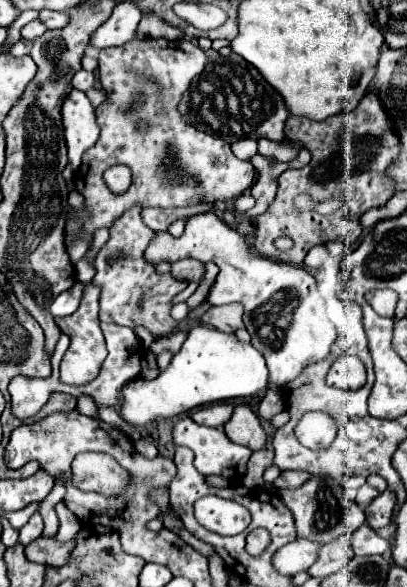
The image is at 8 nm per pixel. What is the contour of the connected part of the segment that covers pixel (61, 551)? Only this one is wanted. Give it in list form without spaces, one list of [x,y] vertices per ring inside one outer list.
[[[41,536],[35,542],[25,546],[25,556],[37,564],[65,566],[65,562],[69,562],[69,556],[75,550],[75,546],[77,546],[75,536],[67,542],[59,542],[55,536]]]

